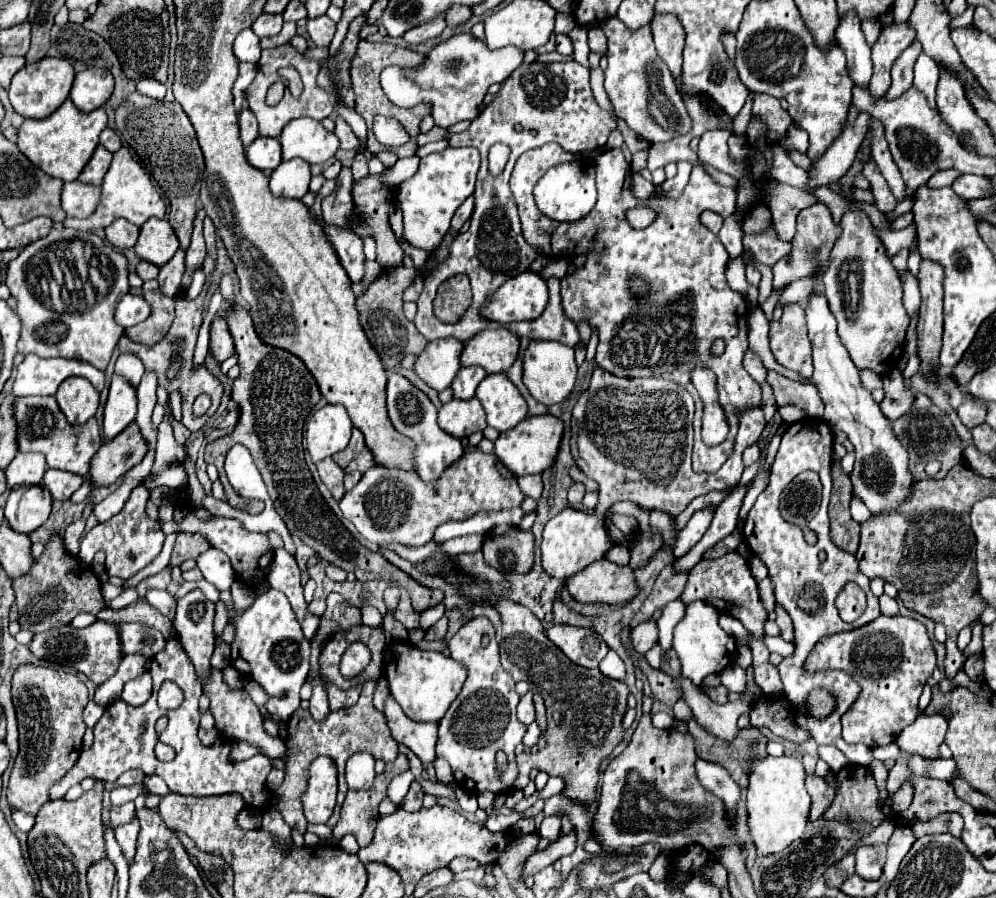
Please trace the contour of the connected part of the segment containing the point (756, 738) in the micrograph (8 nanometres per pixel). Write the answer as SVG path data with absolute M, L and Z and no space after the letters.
M689 720L687 726L691 736L695 738L697 756L723 764L731 774L731 778L741 788L747 788L747 778L751 768L749 764L767 758L767 738L763 736L763 732L755 726L747 726L739 730L735 740L723 742L721 738L707 734L695 720Z

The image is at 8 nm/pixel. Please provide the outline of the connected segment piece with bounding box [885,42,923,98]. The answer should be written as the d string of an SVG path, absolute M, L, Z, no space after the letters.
M913 42L909 48L905 48L905 52L893 62L891 68L891 76L893 76L893 84L887 90L885 98L897 98L901 96L913 82L913 64L917 60L917 56L923 52L923 46L919 46L919 42Z

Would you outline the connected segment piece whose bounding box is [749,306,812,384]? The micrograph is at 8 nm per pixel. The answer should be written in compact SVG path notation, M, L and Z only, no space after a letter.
M755 306L749 310L749 350L763 362L763 366L767 370L773 370L773 372L779 372L779 374L785 374L787 378L791 380L797 380L797 382L805 382L812 384L811 378L804 378L779 366L779 362L775 362L771 350L769 350L769 340L767 340L767 332L769 332L769 320L765 316L765 312L761 310L761 306Z

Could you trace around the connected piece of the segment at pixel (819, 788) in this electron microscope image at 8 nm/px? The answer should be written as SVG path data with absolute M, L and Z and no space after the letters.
M809 774L807 780L805 780L805 784L807 784L807 792L809 792L811 800L813 800L811 812L809 812L809 820L817 820L831 806L831 794L833 794L833 790L823 782L823 778L819 778L815 774Z

